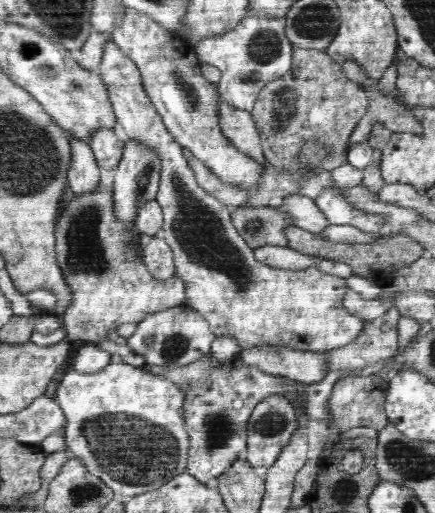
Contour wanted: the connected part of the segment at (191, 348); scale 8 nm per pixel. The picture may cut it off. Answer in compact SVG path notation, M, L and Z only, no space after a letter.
M185 304L148 315L137 324L137 329L127 338L126 344L144 357L146 365L174 368L204 359L215 337L209 322Z

